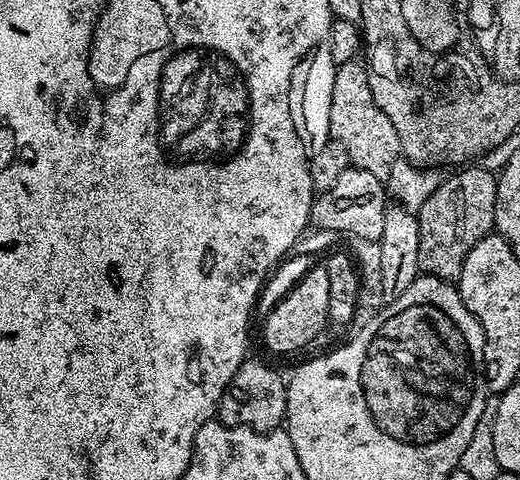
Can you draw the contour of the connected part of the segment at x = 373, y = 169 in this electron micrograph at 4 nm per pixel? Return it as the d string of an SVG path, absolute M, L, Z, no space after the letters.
M355 59L335 68L332 99L328 103L328 109L329 136L338 141L340 147L347 152L351 166L386 179L392 165L400 157L402 148L396 135L396 127L392 127L392 119L388 119L388 115L384 115L384 111L376 107L376 99L372 99L370 76L361 60Z

